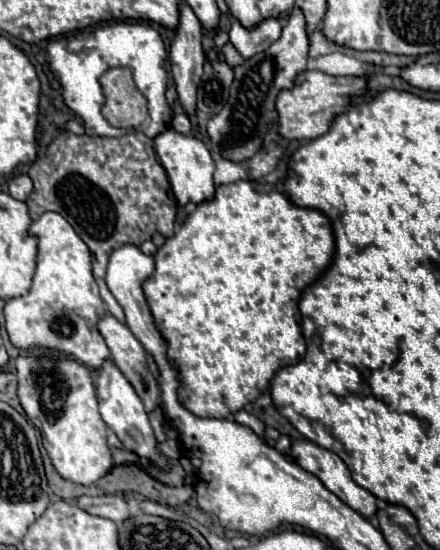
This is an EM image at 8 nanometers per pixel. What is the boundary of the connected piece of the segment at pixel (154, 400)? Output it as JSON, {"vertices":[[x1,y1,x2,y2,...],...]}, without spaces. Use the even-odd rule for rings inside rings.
{"vertices":[[106,314,98,322,98,330,110,348,112,360,128,378,128,382,134,386,136,394,142,398,146,412,156,410,160,406,160,390,156,378,148,370,146,352,142,344,134,338,134,334,124,324,120,324,110,314]]}

